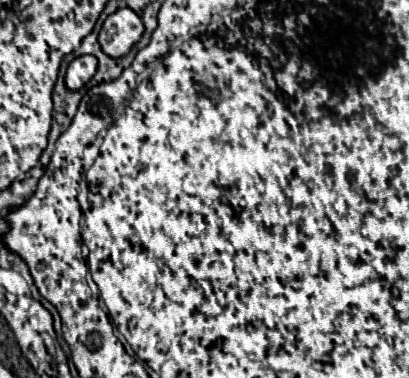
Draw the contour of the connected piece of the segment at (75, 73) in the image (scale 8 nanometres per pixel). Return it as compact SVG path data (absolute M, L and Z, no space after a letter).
M79 56L75 58L69 68L67 68L67 74L65 74L65 86L69 90L81 90L95 74L95 68L97 68L97 60L95 56Z

